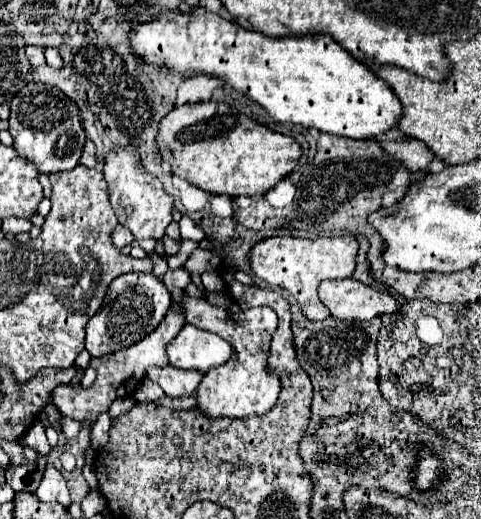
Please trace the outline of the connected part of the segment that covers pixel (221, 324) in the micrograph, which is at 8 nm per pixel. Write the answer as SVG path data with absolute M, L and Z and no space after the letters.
M181 292L179 304L189 324L223 336L233 348L229 362L217 366L217 370L209 370L195 392L197 408L205 414L205 418L213 422L217 418L247 418L269 412L275 406L281 390L277 376L269 374L265 368L271 336L277 328L277 314L269 308L251 308L247 312L239 312L237 316L229 316L227 310L215 308L207 300L193 298L187 292Z

